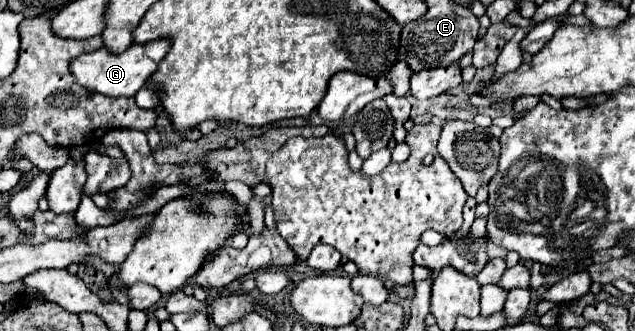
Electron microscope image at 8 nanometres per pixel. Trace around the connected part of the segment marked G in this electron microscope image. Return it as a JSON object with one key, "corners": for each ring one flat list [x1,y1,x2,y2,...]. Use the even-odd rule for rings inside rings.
{"corners":[[153,39,147,43,133,43,123,53,111,53,109,49,101,47,93,53,83,53,71,61,71,73,75,75,77,83,89,87,101,95,109,97,133,97,147,79,157,71,159,61,171,49,171,39]]}

